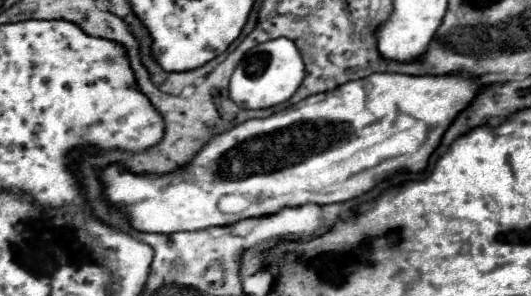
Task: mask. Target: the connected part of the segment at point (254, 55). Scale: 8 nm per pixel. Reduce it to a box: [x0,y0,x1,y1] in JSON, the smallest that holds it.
[230,37,304,109]

